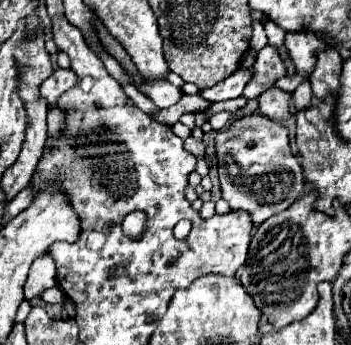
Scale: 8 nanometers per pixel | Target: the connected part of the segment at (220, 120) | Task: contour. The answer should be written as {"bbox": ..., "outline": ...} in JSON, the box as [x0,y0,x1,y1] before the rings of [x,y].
{"bbox":[208,111,234,131],"outline":[[[224,111],[224,113],[216,113],[216,115],[212,115],[208,123],[212,125],[214,131],[220,131],[220,129],[224,129],[224,127],[228,125],[228,121],[230,121],[232,117],[234,117],[232,113],[226,113],[226,111]]]}

